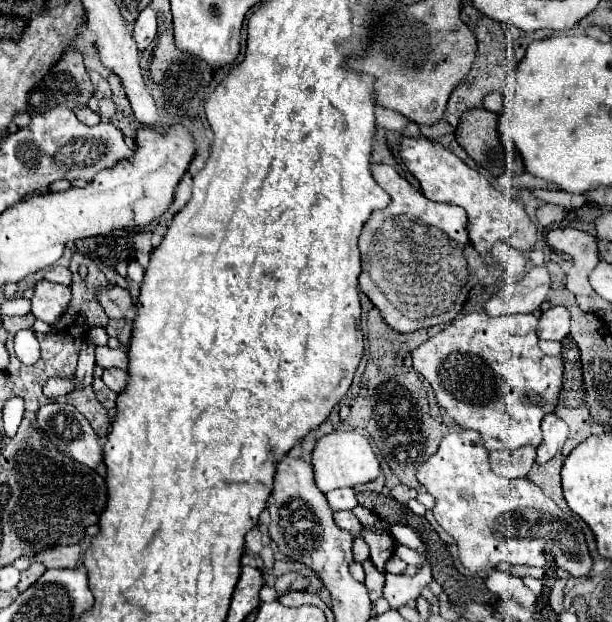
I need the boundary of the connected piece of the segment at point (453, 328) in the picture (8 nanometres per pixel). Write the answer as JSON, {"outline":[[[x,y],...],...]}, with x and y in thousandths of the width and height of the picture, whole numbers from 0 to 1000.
{"outline":[[[792,497],[786,500],[776,500],[776,503],[766,503],[766,506],[757,506],[750,513],[743,513],[727,532],[708,539],[701,548],[694,548],[688,558],[681,558],[675,564],[675,593],[691,603],[708,629],[711,629],[711,638],[714,638],[714,648],[721,654],[730,658],[730,664],[757,686],[757,690],[773,690],[786,699],[789,706],[789,715],[799,722],[799,725],[812,725],[812,722],[848,722],[855,715],[871,715],[877,719],[884,712],[884,674],[894,667],[894,664],[904,664],[907,661],[907,651],[913,645],[913,632],[917,632],[917,622],[920,622],[920,577],[917,574],[897,574],[891,571],[884,561],[881,561],[881,545],[877,545],[877,510],[871,506],[855,506],[855,503],[842,503],[842,506],[832,506],[832,510],[802,510],[792,503]]]}

